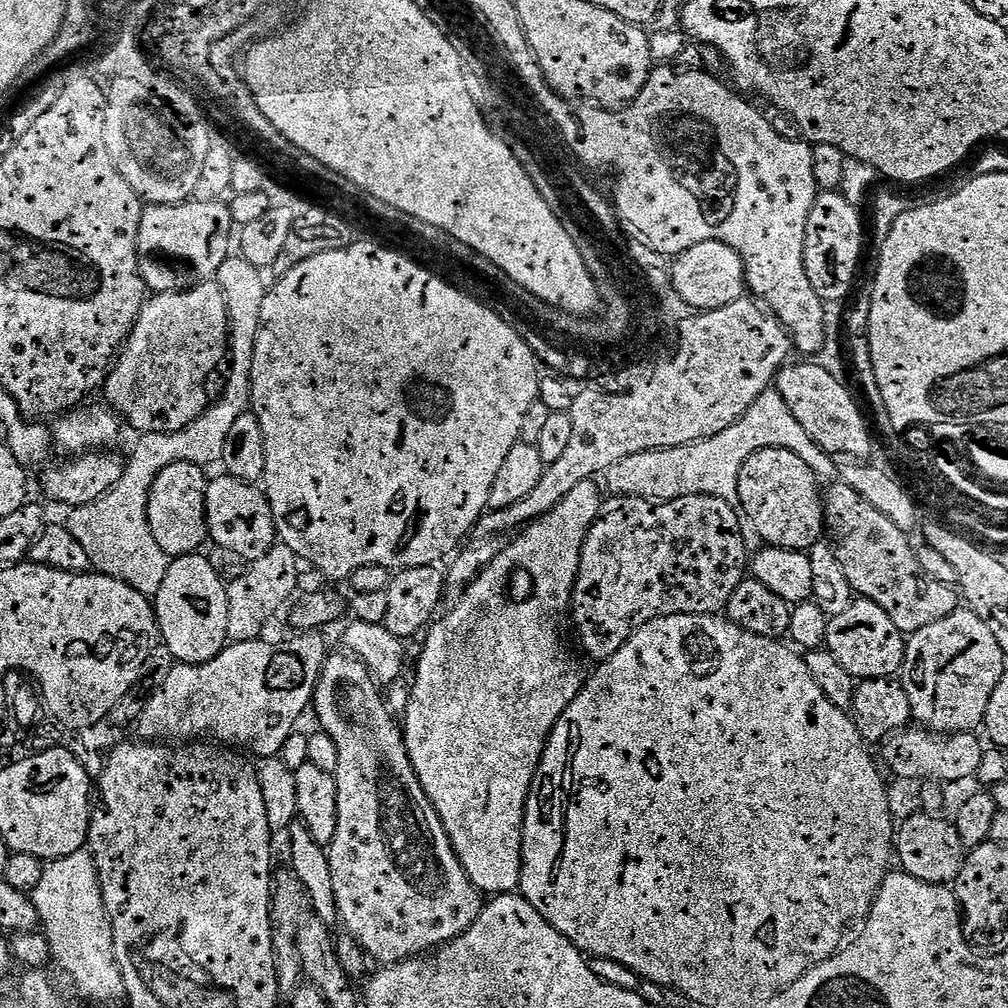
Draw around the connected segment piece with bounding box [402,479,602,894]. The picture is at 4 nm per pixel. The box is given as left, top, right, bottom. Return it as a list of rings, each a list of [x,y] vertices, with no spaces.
[[[595,479],[578,482],[578,486],[574,486],[574,490],[570,490],[570,494],[566,494],[566,498],[562,498],[562,502],[554,506],[554,510],[550,510],[539,520],[533,520],[523,531],[513,535],[513,540],[505,548],[503,545],[497,551],[496,557],[459,593],[460,601],[448,613],[443,613],[444,620],[437,619],[427,629],[423,637],[424,649],[416,660],[416,681],[412,684],[408,705],[404,708],[404,720],[402,716],[406,750],[414,766],[414,774],[418,774],[418,782],[422,782],[422,790],[426,790],[434,810],[440,815],[446,834],[452,840],[456,857],[460,859],[470,882],[474,882],[481,894],[512,894],[519,889],[520,871],[524,861],[524,807],[528,805],[528,791],[532,788],[532,780],[536,777],[540,759],[544,756],[544,748],[552,734],[552,727],[560,721],[566,706],[574,702],[574,698],[584,686],[585,677],[580,676],[580,668],[572,661],[571,654],[564,652],[559,632],[560,623],[566,620],[570,612],[572,589],[576,587],[576,579],[580,573],[580,555],[588,531],[600,513],[602,495],[600,496],[600,488],[596,483]]]

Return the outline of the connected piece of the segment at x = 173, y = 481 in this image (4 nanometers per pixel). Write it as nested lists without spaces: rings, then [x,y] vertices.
[[[174,462],[154,478],[148,498],[148,521],[154,534],[154,542],[162,546],[168,557],[190,556],[201,551],[200,548],[209,539],[208,519],[206,518],[205,490],[208,480],[205,469],[190,462]]]

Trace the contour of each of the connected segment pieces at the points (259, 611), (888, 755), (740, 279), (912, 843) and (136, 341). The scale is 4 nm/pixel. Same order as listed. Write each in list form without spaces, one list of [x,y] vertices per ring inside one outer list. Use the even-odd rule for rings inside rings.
[[[279,542],[262,558],[251,561],[248,568],[241,576],[236,576],[227,585],[228,589],[228,613],[226,614],[226,630],[231,643],[241,644],[257,639],[264,628],[264,623],[279,610],[283,609],[297,595],[296,579],[300,572],[296,569],[298,557],[290,546]]]
[[[916,726],[907,727],[888,738],[882,754],[889,770],[904,780],[917,782],[932,781],[940,784],[973,779],[980,766],[985,751],[978,734],[960,732],[956,734],[936,734]]]
[[[707,240],[698,246],[690,246],[670,264],[670,286],[678,295],[697,310],[721,308],[745,295],[744,263],[730,246],[717,240]]]
[[[931,811],[916,812],[904,821],[899,821],[894,832],[894,856],[899,867],[906,874],[931,884],[951,885],[959,880],[960,871],[964,868],[966,849],[958,830],[951,819],[943,820]],[[934,815],[934,816],[931,816]]]
[[[200,282],[197,288],[192,288],[189,292],[160,292],[156,297],[145,299],[142,310],[138,314],[138,318],[132,327],[132,333],[124,342],[124,347],[119,349],[118,355],[109,371],[108,379],[102,385],[103,399],[122,417],[123,423],[128,424],[136,431],[136,434],[146,432],[177,432],[186,426],[190,426],[190,422],[194,422],[207,410],[208,405],[212,403],[218,392],[218,380],[216,384],[215,372],[221,368],[226,360],[228,350],[228,307],[226,306],[226,298],[222,294],[219,284],[215,282]]]

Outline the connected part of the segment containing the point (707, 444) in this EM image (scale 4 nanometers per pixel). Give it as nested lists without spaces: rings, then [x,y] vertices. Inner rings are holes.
[[[769,390],[751,404],[742,419],[716,434],[714,438],[700,440],[684,447],[650,451],[650,455],[660,456],[660,460],[656,460],[656,468],[648,472],[648,488],[644,488],[644,492],[634,492],[631,496],[659,502],[686,495],[708,495],[737,507],[738,480],[744,462],[754,452],[768,448],[782,448],[798,454],[815,472],[817,478],[825,483],[833,484],[841,479],[842,473],[837,470],[835,459],[810,438],[778,391]],[[664,456],[672,456],[672,460],[676,460],[676,476],[672,476],[672,472],[664,468]],[[660,480],[672,480],[672,484],[680,484],[680,488],[668,488],[668,484],[660,484]]]

